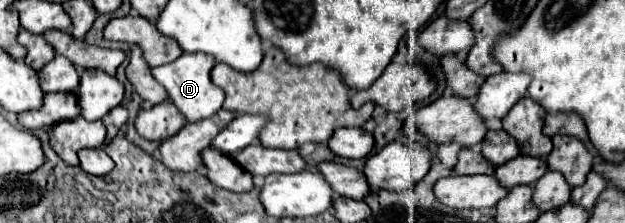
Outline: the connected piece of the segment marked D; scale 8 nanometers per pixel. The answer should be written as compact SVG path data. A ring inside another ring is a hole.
M183 53L173 63L151 69L151 75L165 87L165 91L169 95L169 101L181 111L181 115L187 123L207 119L223 107L225 93L217 85L213 85L213 81L209 79L209 73L211 73L213 65L215 65L215 59L205 55L205 53L189 53L189 55Z

